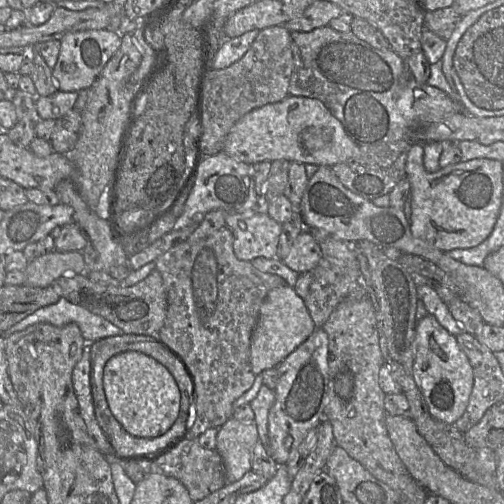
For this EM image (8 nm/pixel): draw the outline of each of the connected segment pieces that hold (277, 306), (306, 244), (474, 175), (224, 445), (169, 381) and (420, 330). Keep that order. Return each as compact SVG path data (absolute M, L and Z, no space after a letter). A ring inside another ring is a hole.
M289 285L272 289L264 299L250 342L250 363L255 376L279 364L316 329L305 301Z
M303 230L282 261L289 268L301 274L313 270L321 259L320 245L307 230Z
M412 142L406 159L406 177L410 182L410 231L442 252L453 249L472 248L483 242L492 232L502 203L502 164L498 160L476 158L460 161L440 168L436 172L426 171L423 164L424 145Z
M230 418L217 433L216 450L223 460L227 483L234 483L252 470L253 449L259 442L254 421Z
M126 351L111 357L104 367L103 388L111 413L132 436L162 436L177 420L180 410L179 387L168 369L146 354Z
M429 314L416 323L413 370L430 414L442 422L454 424L468 405L474 383L473 369L456 337L442 327L433 315Z

